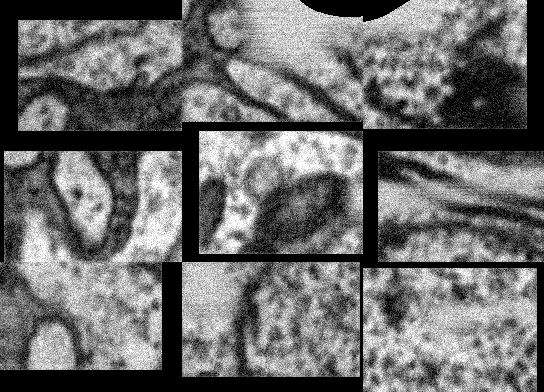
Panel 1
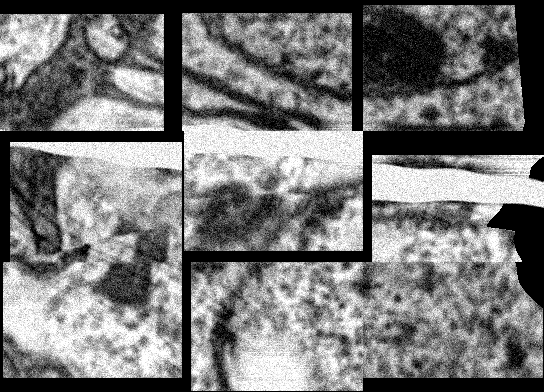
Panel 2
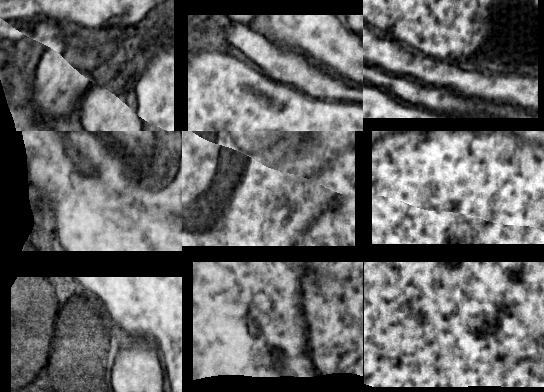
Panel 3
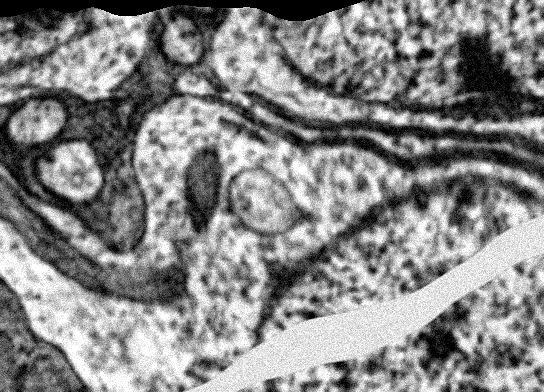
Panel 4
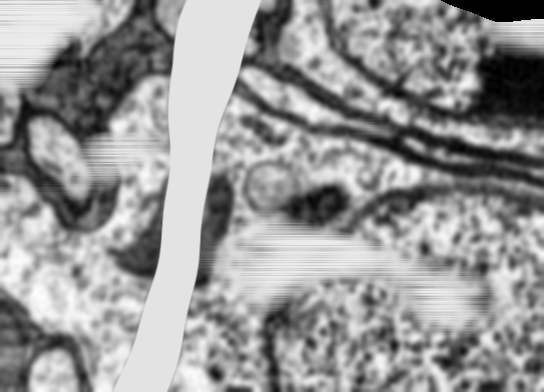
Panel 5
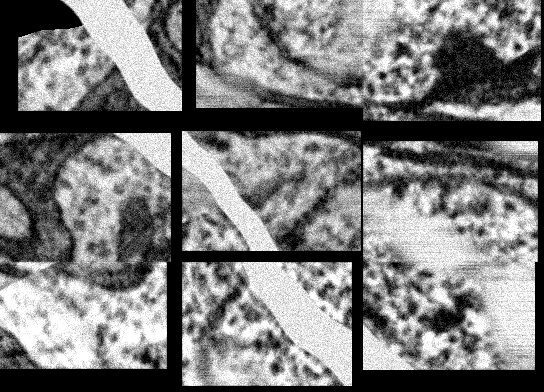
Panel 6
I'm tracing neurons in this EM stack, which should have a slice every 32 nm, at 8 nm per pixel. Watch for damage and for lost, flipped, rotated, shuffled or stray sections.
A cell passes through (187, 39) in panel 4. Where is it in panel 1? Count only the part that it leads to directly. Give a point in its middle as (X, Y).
(228, 29)

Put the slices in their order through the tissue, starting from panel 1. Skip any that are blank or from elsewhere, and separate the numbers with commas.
1, 2, 5, 3, 6, 4

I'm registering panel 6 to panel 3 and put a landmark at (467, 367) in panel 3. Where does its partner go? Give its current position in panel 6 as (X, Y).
(433, 361)

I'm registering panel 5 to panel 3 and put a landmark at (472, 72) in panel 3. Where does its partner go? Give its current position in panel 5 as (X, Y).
(480, 125)

